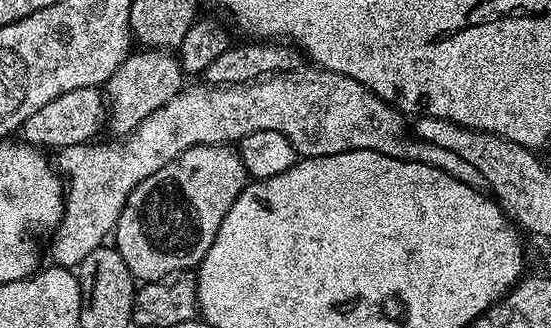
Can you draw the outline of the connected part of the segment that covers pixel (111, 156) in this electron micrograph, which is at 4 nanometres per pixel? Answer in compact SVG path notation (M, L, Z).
M304 70L285 71L282 75L270 75L257 79L254 83L199 85L200 87L188 85L173 99L166 101L162 109L150 113L150 117L138 124L131 135L114 141L118 143L91 141L59 148L56 153L56 167L63 176L68 175L70 181L68 180L65 192L64 215L50 237L51 262L55 266L77 268L94 249L103 246L111 238L130 193L140 186L142 181L146 181L146 177L158 173L162 165L186 153L186 149L215 143L232 145L246 137L246 133L259 133L261 129L274 129L274 133L282 133L286 141L294 145L296 154L300 157L322 157L330 153L370 149L392 159L409 159L415 163L437 167L450 173L450 177L470 185L475 191L484 191L487 188L486 177L482 177L482 173L478 173L478 169L474 169L474 165L469 165L463 157L458 157L458 153L450 153L438 145L423 143L409 134L409 124L408 127L404 124L405 116L386 101L379 99L370 89L366 89L366 85L333 71Z

